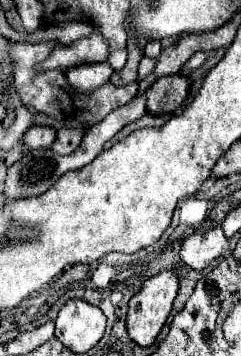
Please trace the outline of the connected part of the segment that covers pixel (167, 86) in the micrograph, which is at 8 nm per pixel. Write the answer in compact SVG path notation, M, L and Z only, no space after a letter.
M182 74L160 78L146 94L146 112L148 114L172 114L188 96L190 80Z

